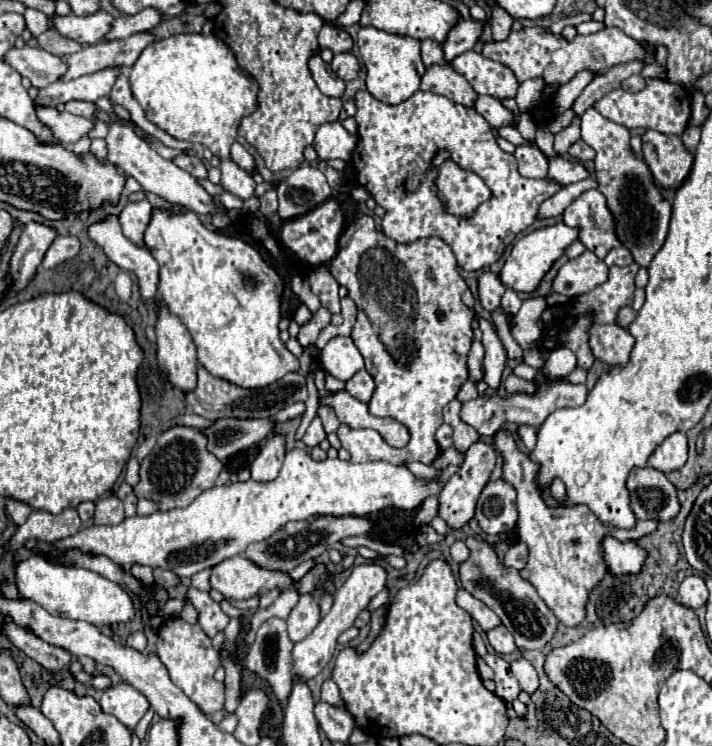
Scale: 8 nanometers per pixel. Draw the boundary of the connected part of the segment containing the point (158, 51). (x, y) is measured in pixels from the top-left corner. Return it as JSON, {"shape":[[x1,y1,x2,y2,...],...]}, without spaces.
{"shape":[[179,34,155,41,143,49,129,71,135,99,141,103,149,121,175,139,201,143,221,159,221,185,225,191,249,199,255,181,249,173,229,161,229,149,237,139,241,119,257,109,259,85,237,65,233,51,214,34]]}

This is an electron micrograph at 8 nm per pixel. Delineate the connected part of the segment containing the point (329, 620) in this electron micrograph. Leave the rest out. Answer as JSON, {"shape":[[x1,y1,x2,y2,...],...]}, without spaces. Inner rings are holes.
{"shape":[[371,561,371,563,363,563,363,565,353,567,349,579,343,583,343,587,337,589,331,611,319,621,319,625,313,629,313,633,309,637,295,643,295,647,293,647,293,677,295,679,307,681,307,679,311,679,311,677,315,677,315,675,319,675,323,671,323,667,331,661,331,657,335,653,337,637,343,631,347,631,349,627,353,627,359,611,363,611,369,605,369,601,379,591,385,589,385,583,387,583,387,571,379,563]]}

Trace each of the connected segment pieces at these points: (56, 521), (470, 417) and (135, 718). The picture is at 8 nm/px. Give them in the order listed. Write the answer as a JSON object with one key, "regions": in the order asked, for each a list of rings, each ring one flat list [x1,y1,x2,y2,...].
{"regions":[[[65,509,59,515,53,515,49,511,33,511,7,543,7,551,23,547,27,539,39,539,51,543,65,537,73,537,79,529,81,529,81,519,75,509]],[[553,379,547,381,547,385,537,387,535,395,511,395,509,399,501,399,497,395,493,397,477,397,473,401,463,403,461,407,461,419,471,425,479,435,495,435,497,429,501,429,505,423,523,423,531,427,539,427,549,413,553,413,559,407,579,407,587,399,585,385,571,385,565,379]],[[127,683,103,691,99,703,105,713,117,717,127,729,135,729,135,725,139,723,139,719,145,715,149,707,147,697]]]}

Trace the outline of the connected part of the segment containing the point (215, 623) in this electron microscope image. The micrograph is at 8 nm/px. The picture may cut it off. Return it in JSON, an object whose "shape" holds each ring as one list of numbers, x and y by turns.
{"shape":[[191,587,187,591,187,599,189,599,189,603,193,603,199,609,199,625,203,627,203,631,209,637,213,637,215,633,219,633,227,627,229,617,221,611,219,603,213,601,209,593,203,593,203,591]]}

